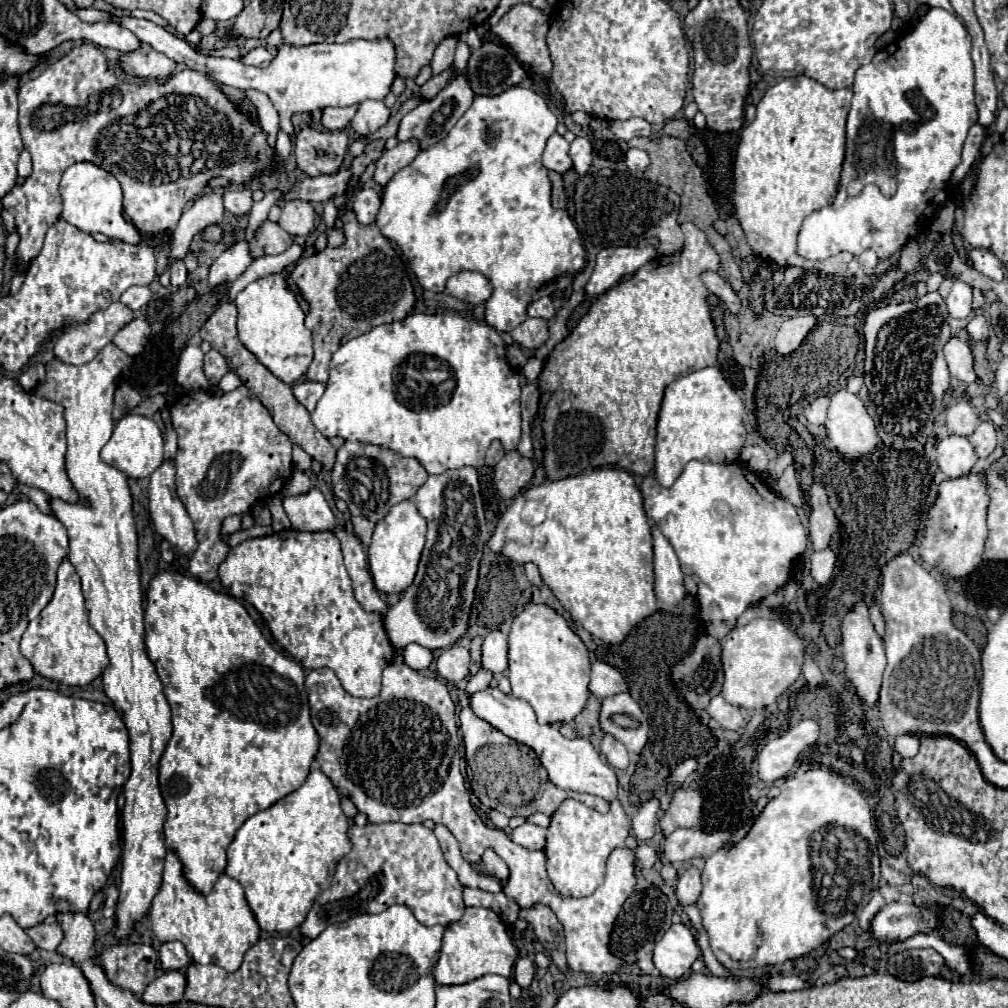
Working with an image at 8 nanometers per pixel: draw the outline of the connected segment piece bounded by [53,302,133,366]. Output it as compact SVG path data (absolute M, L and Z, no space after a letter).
M113 302L107 310L93 314L87 324L79 324L69 332L63 332L53 346L53 354L65 364L85 364L93 360L131 320L133 310L121 302Z

